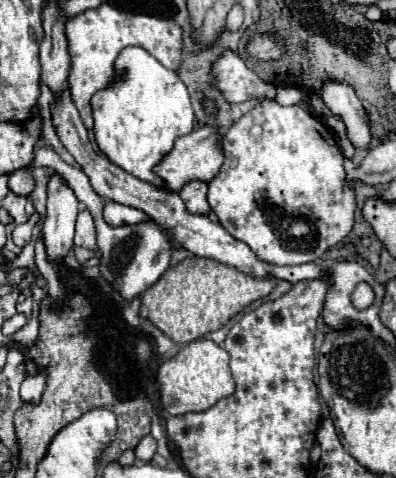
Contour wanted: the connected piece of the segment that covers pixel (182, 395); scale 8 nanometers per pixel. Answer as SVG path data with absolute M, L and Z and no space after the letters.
M198 339L188 343L178 351L176 357L164 361L158 369L158 383L162 393L162 405L172 415L188 413L188 411L204 411L218 403L222 397L230 397L234 393L234 379L230 375L230 355L226 349L208 339Z

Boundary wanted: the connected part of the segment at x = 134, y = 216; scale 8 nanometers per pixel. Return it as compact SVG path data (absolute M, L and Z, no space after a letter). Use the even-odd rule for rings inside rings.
M108 201L104 205L104 221L108 225L112 225L112 227L122 227L122 225L128 225L128 223L148 221L148 215L138 211L138 209L134 209L134 207L126 207L126 205Z

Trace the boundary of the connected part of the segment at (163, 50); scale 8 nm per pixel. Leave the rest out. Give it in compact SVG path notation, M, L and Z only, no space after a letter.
M108 3L82 11L80 15L68 19L66 23L66 35L68 35L68 51L72 59L72 69L68 75L68 87L72 93L72 99L80 111L80 117L88 131L92 131L92 109L90 109L90 97L106 87L114 75L114 59L116 55L128 47L128 45L140 45L150 55L154 55L164 67L176 71L180 63L180 49L182 49L182 29L172 19L160 19L150 15L134 15L120 11Z

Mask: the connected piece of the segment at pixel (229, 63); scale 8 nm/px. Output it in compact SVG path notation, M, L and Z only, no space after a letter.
M226 51L224 57L218 59L218 63L212 69L212 75L216 85L230 103L240 103L250 97L258 99L276 97L276 87L264 83L252 69L246 67L246 63L238 55L230 51Z

